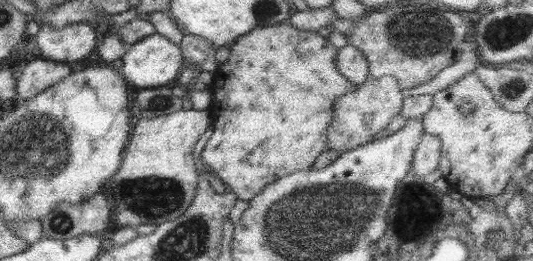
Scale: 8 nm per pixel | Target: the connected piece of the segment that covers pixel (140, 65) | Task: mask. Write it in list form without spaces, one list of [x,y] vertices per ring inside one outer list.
[[[157,33],[128,46],[120,59],[123,64],[120,73],[139,90],[173,85],[181,73],[183,62],[179,46],[174,46],[170,40]]]

